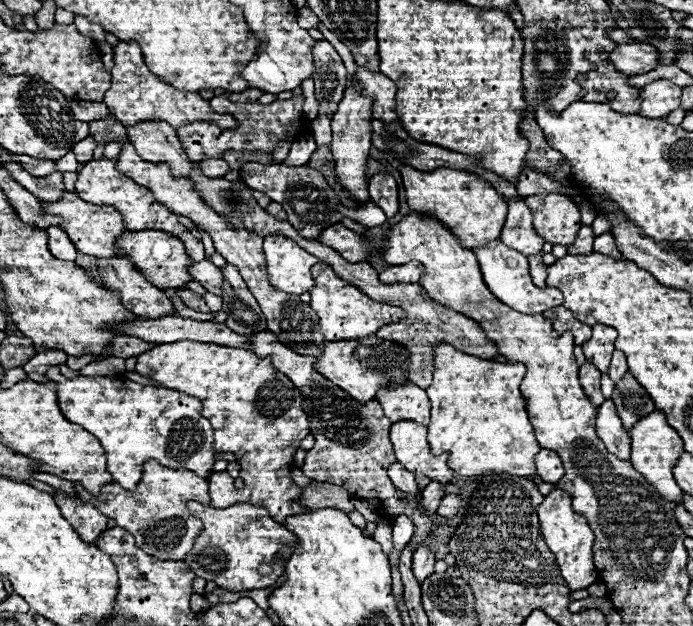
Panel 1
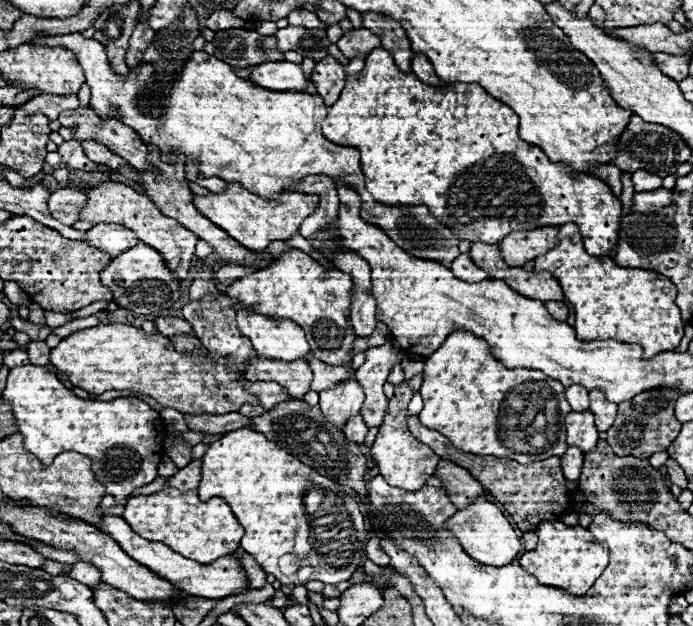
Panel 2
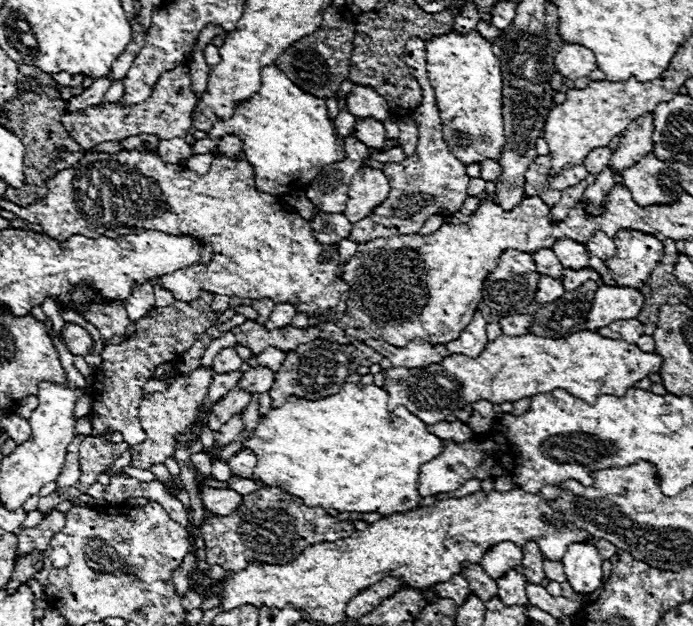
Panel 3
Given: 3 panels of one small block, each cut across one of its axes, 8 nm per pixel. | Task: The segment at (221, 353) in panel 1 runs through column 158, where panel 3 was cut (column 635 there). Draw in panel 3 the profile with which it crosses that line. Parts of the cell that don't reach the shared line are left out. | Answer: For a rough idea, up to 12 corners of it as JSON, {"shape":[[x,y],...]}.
{"shape":[[582,330],[502,334],[478,358],[390,368],[424,424],[562,388],[624,396],[660,356]]}

